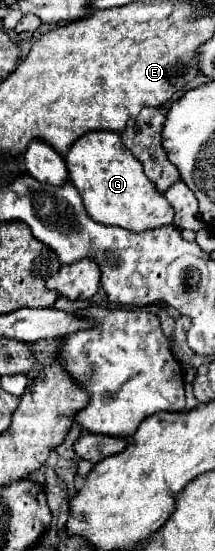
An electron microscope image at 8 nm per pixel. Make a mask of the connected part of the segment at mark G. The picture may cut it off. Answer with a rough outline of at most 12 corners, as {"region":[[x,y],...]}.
{"region":[[116,132],[66,156],[92,220],[142,232],[174,224],[164,194]]}

